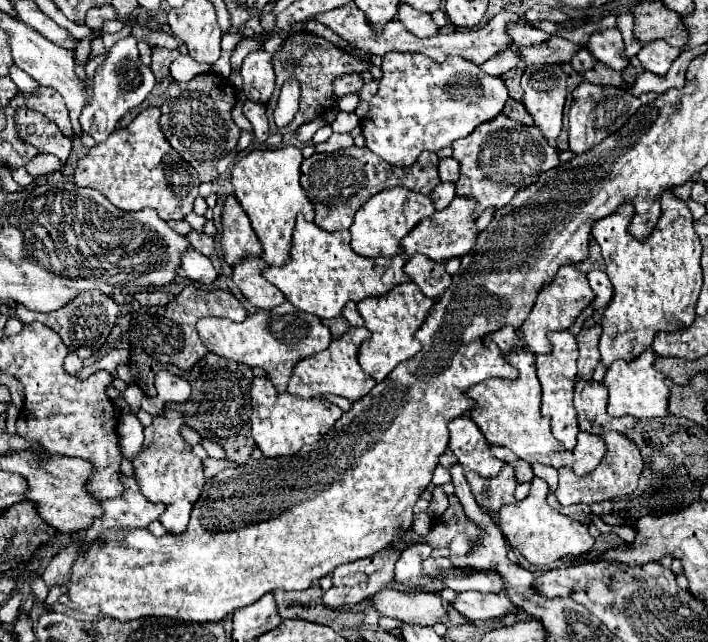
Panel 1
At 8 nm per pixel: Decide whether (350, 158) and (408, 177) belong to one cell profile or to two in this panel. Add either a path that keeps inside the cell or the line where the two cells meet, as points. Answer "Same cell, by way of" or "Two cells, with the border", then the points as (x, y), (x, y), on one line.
Same cell, by way of (361, 180), (380, 184)

